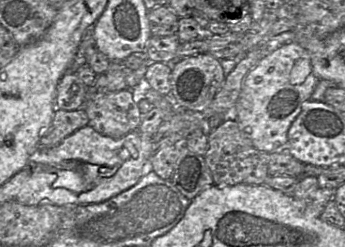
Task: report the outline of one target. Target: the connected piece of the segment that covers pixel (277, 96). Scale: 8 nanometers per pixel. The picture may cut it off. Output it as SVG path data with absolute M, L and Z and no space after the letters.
M296 41L284 43L248 72L233 117L258 150L266 153L285 150L289 127L301 112L302 104L311 99L318 82L308 51Z

